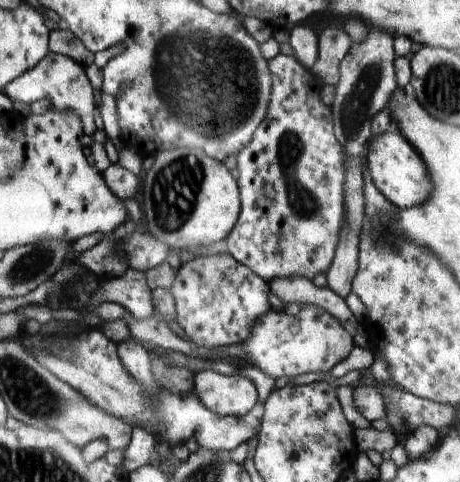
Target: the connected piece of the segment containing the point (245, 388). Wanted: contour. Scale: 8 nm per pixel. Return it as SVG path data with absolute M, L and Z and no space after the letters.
M211 370L193 374L193 394L217 416L247 416L257 394L253 384L241 376L223 376Z

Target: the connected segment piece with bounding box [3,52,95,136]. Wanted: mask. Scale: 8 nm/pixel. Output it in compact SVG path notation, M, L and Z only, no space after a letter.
M51 52L45 60L41 60L41 64L37 64L37 68L23 74L19 80L9 84L3 92L11 100L21 100L27 104L33 104L35 100L47 98L51 104L51 110L61 112L61 114L75 114L75 118L79 118L79 122L81 122L81 128L85 130L83 134L87 134L87 136L95 134L95 126L93 126L95 102L93 102L93 92L89 88L89 80L85 76L83 66L73 62L67 56L59 56L59 54Z

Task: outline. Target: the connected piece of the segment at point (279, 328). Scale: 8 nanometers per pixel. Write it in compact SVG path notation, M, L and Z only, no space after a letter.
M287 304L281 310L265 312L253 322L249 338L243 342L245 360L241 362L259 368L273 380L293 378L307 372L327 372L349 356L351 346L351 336L345 334L337 324L337 318L323 308L315 304Z

